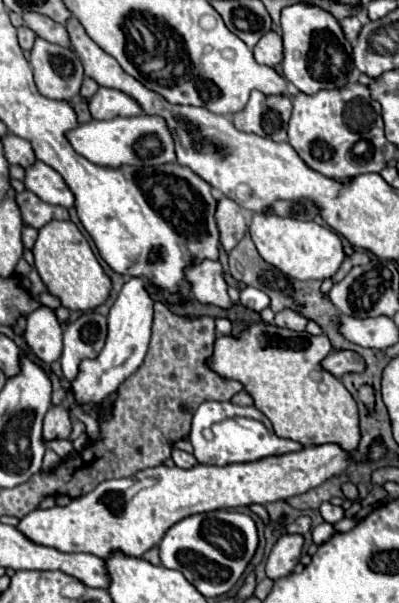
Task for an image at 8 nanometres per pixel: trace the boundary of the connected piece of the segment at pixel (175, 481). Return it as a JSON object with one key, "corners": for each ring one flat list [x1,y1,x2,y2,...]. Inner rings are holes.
{"corners":[[319,444,319,446,307,446,299,452,293,454,283,454,283,456,269,456,261,458,257,462,247,462,247,464,229,464,229,466,193,466,189,470,183,468,169,468,169,466,155,466,155,468,145,468,137,472,133,478,121,478,121,480,105,480,101,482,95,490,89,494,71,500,67,506,55,506,47,510,33,510,25,514,17,530,21,530,31,542,55,548,59,552,87,552,95,554,99,558,109,558,113,552,123,552,125,556,135,556,141,558,149,548,159,544,159,540,165,536,165,532,177,524,179,520,201,514,201,512,211,512,211,510,221,510,221,508,237,508,237,506,247,506,247,504,269,504,277,500,287,500,291,496,305,494,307,490,323,484,325,480,343,474,355,460,347,450,343,450,339,444],[143,478,155,478,157,482,149,488,141,488,131,496,131,486],[115,492,117,500,111,500,109,494]]}

